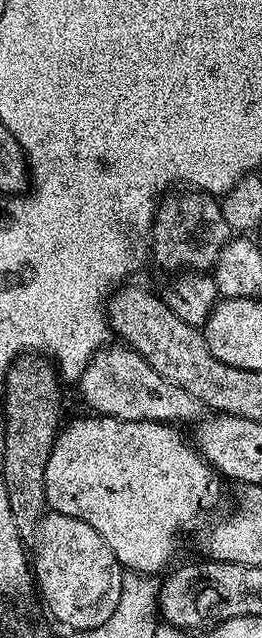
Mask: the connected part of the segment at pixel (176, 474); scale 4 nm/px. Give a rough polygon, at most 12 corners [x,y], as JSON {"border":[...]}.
{"border":[[164,421],[58,432],[46,506],[160,574],[222,478]]}

